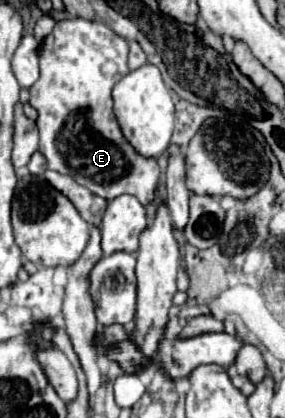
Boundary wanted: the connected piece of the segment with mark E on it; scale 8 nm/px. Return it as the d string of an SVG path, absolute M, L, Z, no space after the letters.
M69 17L55 23L51 35L41 45L41 77L29 89L29 103L39 111L39 151L47 157L49 169L71 175L79 185L87 187L91 193L103 199L115 199L119 195L135 195L143 205L155 199L155 189L159 181L159 165L155 157L139 155L123 137L119 123L113 113L111 89L113 85L129 73L127 67L129 45L117 33L113 33L105 23L87 21L81 17Z

